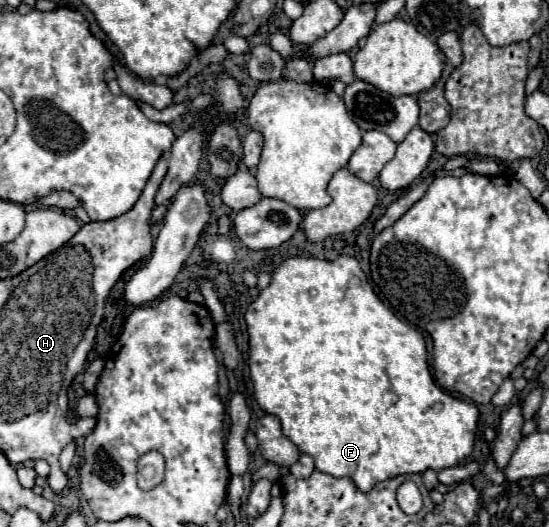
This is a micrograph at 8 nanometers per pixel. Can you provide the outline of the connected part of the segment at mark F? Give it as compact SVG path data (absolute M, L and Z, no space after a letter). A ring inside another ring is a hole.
M339 255L335 261L323 261L317 257L289 257L285 259L271 275L271 283L249 303L245 311L245 323L249 333L249 375L253 381L253 393L257 405L281 421L283 433L299 447L301 453L313 457L315 467L321 473L331 477L347 477L351 479L361 491L369 491L375 483L389 479L391 475L403 473L423 473L425 469L441 471L445 467L453 467L463 463L471 451L477 431L479 411L473 403L457 399L443 391L429 373L429 365L425 361L427 347L421 333L404 319L398 317L379 297L373 293L371 285L367 283L365 273L361 271L357 259L349 255Z

